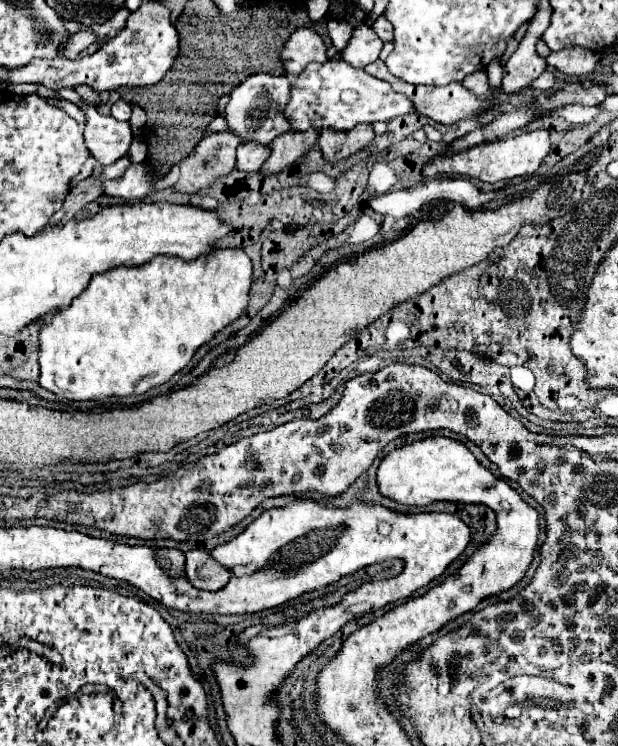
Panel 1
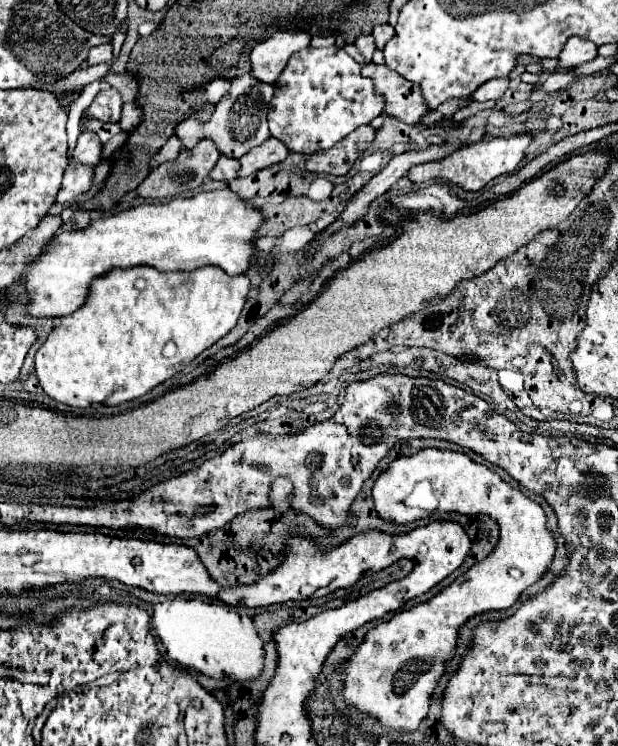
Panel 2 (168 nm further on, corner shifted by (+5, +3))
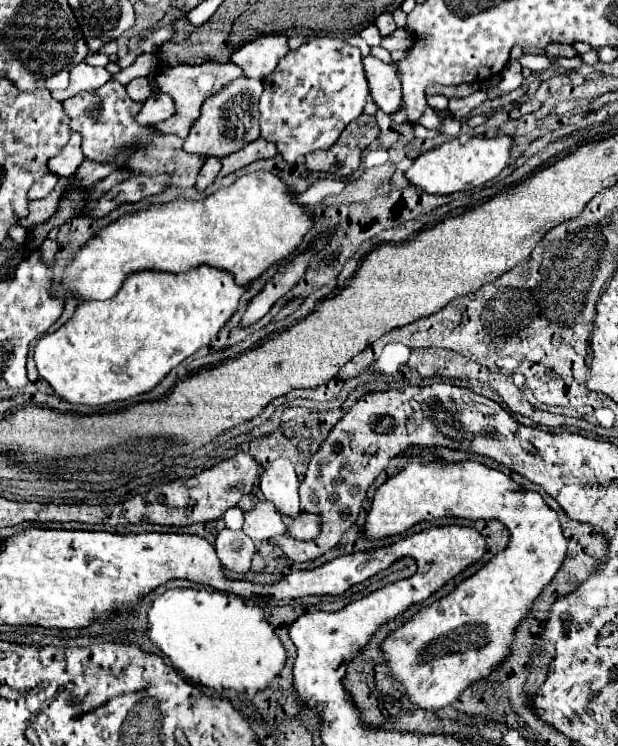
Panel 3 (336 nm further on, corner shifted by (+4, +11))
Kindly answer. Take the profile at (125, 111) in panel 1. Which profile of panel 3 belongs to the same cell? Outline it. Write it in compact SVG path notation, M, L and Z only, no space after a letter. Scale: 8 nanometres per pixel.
M110 79L106 85L90 91L82 91L72 99L64 101L64 113L70 119L70 129L82 135L82 153L90 161L112 163L116 155L132 151L130 159L124 163L132 175L160 175L166 173L168 187L186 189L192 187L204 159L198 155L188 155L182 145L184 139L176 135L160 135L150 125L140 125L136 121L136 113L140 113L142 103L134 101L122 83Z

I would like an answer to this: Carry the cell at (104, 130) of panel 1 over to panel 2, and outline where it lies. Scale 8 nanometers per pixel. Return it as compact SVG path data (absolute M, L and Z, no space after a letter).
M81 133L75 147L75 159L85 165L97 165L101 159L101 149L103 143L95 133Z

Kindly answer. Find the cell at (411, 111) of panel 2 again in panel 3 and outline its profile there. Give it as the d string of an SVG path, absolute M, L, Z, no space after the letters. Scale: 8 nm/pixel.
M368 55L362 57L364 73L370 85L370 97L384 113L394 113L402 105L402 87L394 65L386 65L380 59Z

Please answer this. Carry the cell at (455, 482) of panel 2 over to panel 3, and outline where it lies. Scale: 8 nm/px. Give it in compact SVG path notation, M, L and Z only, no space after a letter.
M478 461L410 463L378 487L362 537L378 541L402 535L412 525L438 517L498 519L510 529L510 543L450 595L422 609L382 643L386 663L392 675L406 687L412 703L432 711L454 703L466 687L502 665L510 655L520 619L524 621L530 615L534 601L556 577L568 547L558 515L544 503L542 495L522 489L502 471Z

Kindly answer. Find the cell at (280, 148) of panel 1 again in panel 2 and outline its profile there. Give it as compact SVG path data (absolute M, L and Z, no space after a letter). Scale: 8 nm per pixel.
M267 139L263 145L251 149L249 153L245 153L239 163L241 163L241 171L239 171L239 177L247 177L247 175L253 175L265 167L271 167L271 165L277 165L281 161L287 159L291 151L287 151L287 145L283 145L283 141L279 139Z

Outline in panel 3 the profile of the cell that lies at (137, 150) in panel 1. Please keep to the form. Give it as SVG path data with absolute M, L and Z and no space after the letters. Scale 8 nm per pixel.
M72 176L60 177L55 189L47 197L30 201L28 217L21 219L18 224L29 229L48 220L55 213L70 181Z

